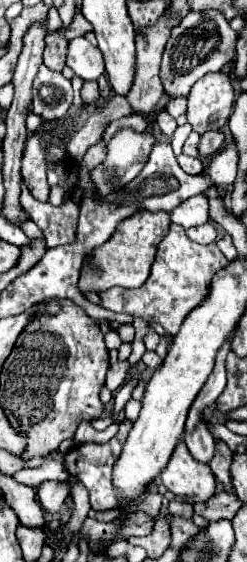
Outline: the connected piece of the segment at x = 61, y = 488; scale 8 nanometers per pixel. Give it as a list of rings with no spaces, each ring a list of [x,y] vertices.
[[[43,482],[39,486],[37,496],[39,496],[41,508],[49,514],[55,514],[55,512],[59,512],[65,498],[69,496],[69,486],[65,482]]]

